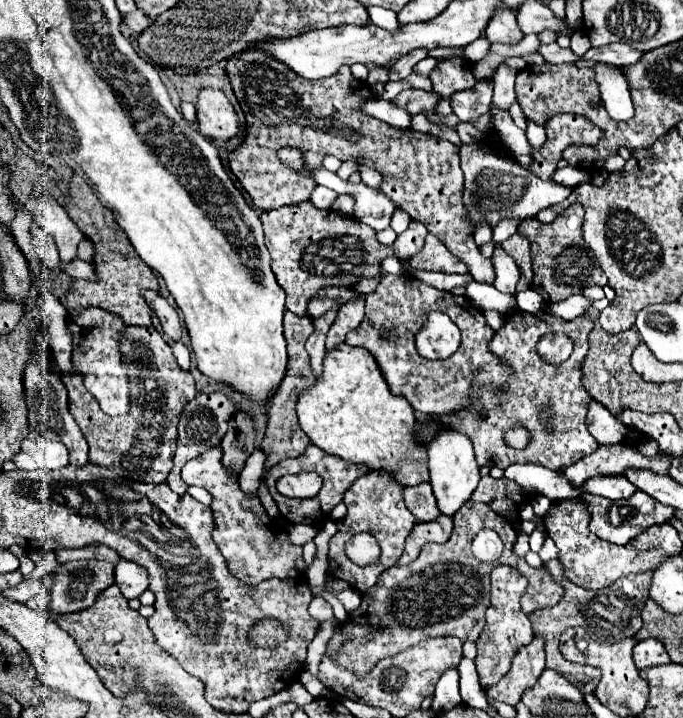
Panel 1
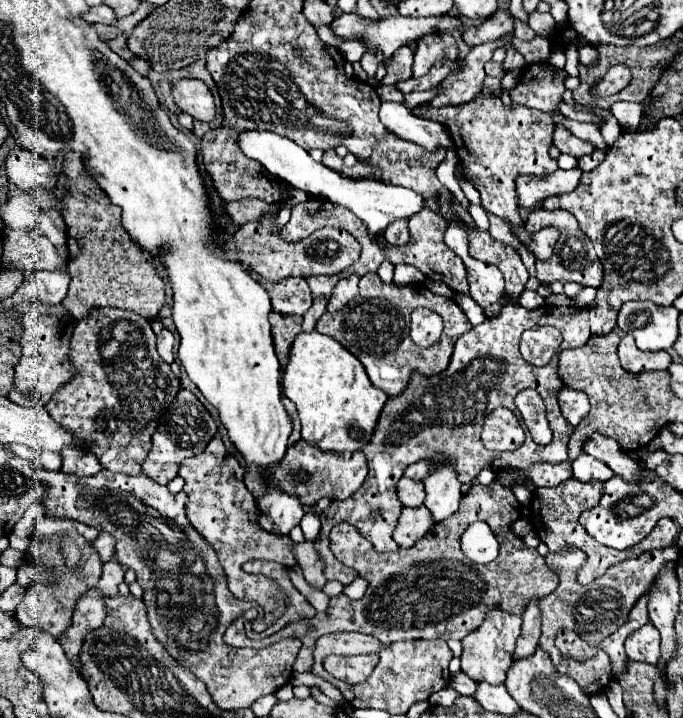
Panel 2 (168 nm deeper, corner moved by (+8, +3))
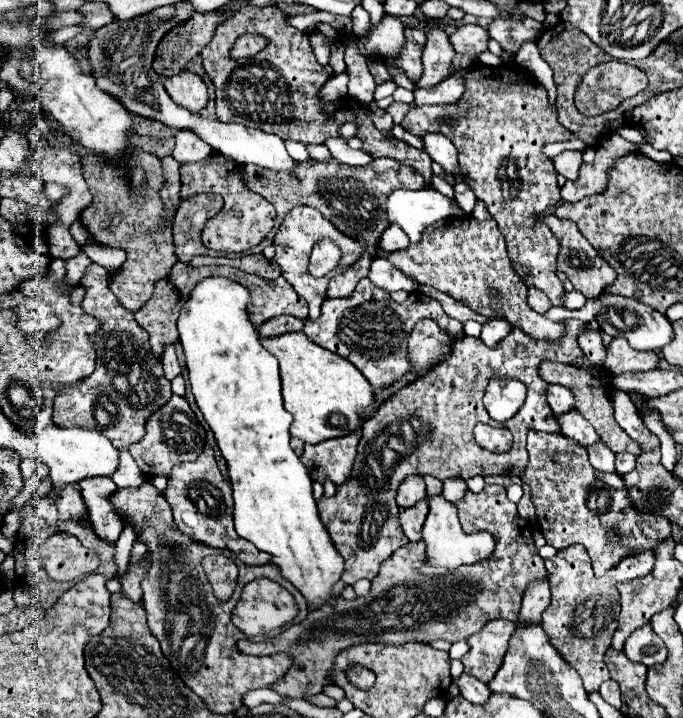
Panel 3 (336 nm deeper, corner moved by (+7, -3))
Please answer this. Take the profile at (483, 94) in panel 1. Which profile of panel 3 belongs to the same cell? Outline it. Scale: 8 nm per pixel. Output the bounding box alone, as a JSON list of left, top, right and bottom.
[414,66,472,106]

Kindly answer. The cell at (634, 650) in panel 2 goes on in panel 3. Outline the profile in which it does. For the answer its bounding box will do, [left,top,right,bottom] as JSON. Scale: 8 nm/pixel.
[624,624,666,668]

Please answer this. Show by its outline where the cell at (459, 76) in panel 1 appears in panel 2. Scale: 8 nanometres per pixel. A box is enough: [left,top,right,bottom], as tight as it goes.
[413,32,457,78]

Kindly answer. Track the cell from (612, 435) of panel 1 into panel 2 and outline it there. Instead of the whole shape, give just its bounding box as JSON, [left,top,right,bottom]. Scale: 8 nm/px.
[559,386,589,426]

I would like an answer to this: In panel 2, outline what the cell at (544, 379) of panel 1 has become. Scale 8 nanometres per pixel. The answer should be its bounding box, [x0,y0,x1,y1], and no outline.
[315,304,591,584]

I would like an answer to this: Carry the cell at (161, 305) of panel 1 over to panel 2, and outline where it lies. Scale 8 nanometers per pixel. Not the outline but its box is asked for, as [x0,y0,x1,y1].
[157,328,175,364]

